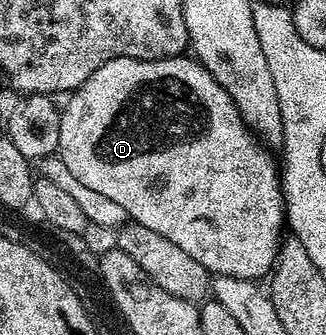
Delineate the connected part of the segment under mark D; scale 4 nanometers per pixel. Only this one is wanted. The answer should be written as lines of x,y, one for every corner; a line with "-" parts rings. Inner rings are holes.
189,55
164,57
150,61
116,57
103,63
103,67
99,67
95,71
95,75
91,75
91,79
87,79
87,83
74,89
66,101
69,102
61,109
57,153
63,159
63,163
67,163
67,171
71,171
71,175
75,175
75,179
80,179
87,187
99,191
99,195
107,195
107,199
119,203
119,207
123,207
125,216
130,222
143,227
151,227
151,231
163,235
163,239
171,239
171,243
175,243
175,247
187,251
187,255
191,255
191,259
203,263
203,267
210,275
257,281
261,279
261,276
264,278
277,264
277,250
281,248
283,230
287,225
285,196
281,193
278,158
266,146
258,142
249,126
239,115
231,95
227,95
227,91
223,87
219,87
219,83
201,66
200,61

